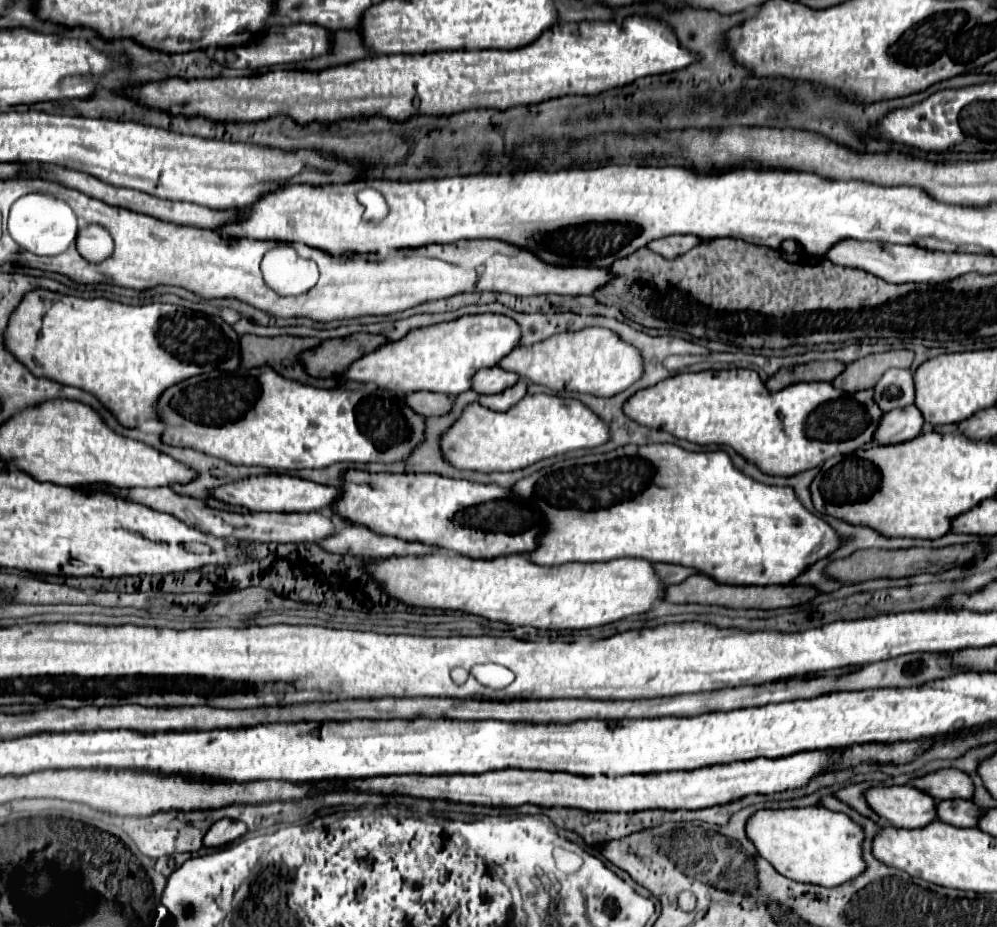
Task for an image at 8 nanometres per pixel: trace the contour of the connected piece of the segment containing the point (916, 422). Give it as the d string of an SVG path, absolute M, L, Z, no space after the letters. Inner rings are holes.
M915 405L893 409L889 413L883 413L881 421L877 423L877 429L873 433L873 443L877 445L895 445L905 443L921 433L923 421L921 413L917 413Z

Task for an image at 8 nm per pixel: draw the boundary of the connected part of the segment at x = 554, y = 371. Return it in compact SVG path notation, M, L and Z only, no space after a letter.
M585 327L579 331L565 331L547 337L545 341L533 343L529 347L517 345L509 355L505 355L497 367L517 373L521 379L527 379L537 385L545 385L553 391L575 391L589 393L595 397L613 397L633 381L639 379L643 371L641 355L629 343L623 343L613 335L613 331L603 327Z

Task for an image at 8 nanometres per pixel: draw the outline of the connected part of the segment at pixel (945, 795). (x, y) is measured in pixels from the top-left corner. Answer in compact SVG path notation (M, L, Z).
M939 769L911 779L911 785L933 799L971 799L973 781L959 769Z

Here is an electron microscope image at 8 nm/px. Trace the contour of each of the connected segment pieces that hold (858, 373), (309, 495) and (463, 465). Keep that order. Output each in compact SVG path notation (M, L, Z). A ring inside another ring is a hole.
M913 351L873 353L873 355L867 355L863 359L849 363L845 371L831 381L831 385L847 393L871 389L873 383L877 383L877 377L881 377L887 369L891 367L909 369L911 363L913 363Z
M269 473L269 475L259 475L259 477L245 477L221 487L213 487L213 491L209 491L211 497L229 503L229 505L241 505L247 507L249 511L319 511L319 509L329 509L331 503L337 501L339 497L339 489L337 487L325 487L307 479L299 479L299 477L289 477L289 475L277 475L277 473Z
M525 395L515 407L505 413L481 407L477 401L469 403L461 417L443 431L439 439L441 455L455 469L469 469L481 473L515 471L533 465L545 457L559 453L597 447L609 441L609 427L601 423L577 399L561 399L555 395Z

